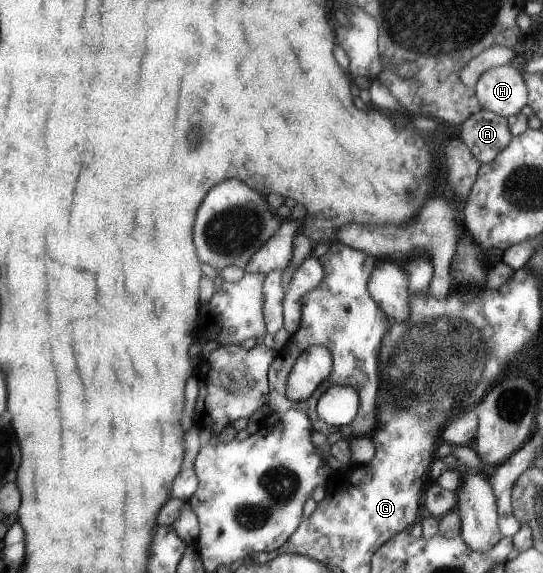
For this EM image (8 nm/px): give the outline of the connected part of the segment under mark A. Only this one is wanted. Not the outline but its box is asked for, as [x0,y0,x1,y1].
[460,108,514,164]

